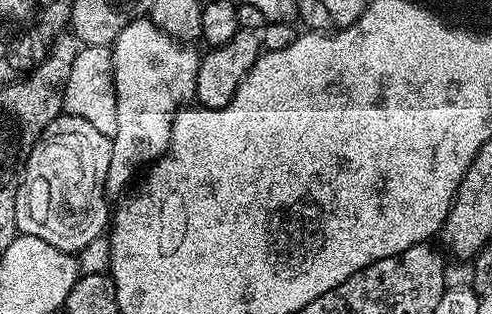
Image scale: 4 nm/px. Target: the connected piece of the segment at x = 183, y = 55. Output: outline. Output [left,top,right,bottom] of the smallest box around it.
[105,16,201,195]

